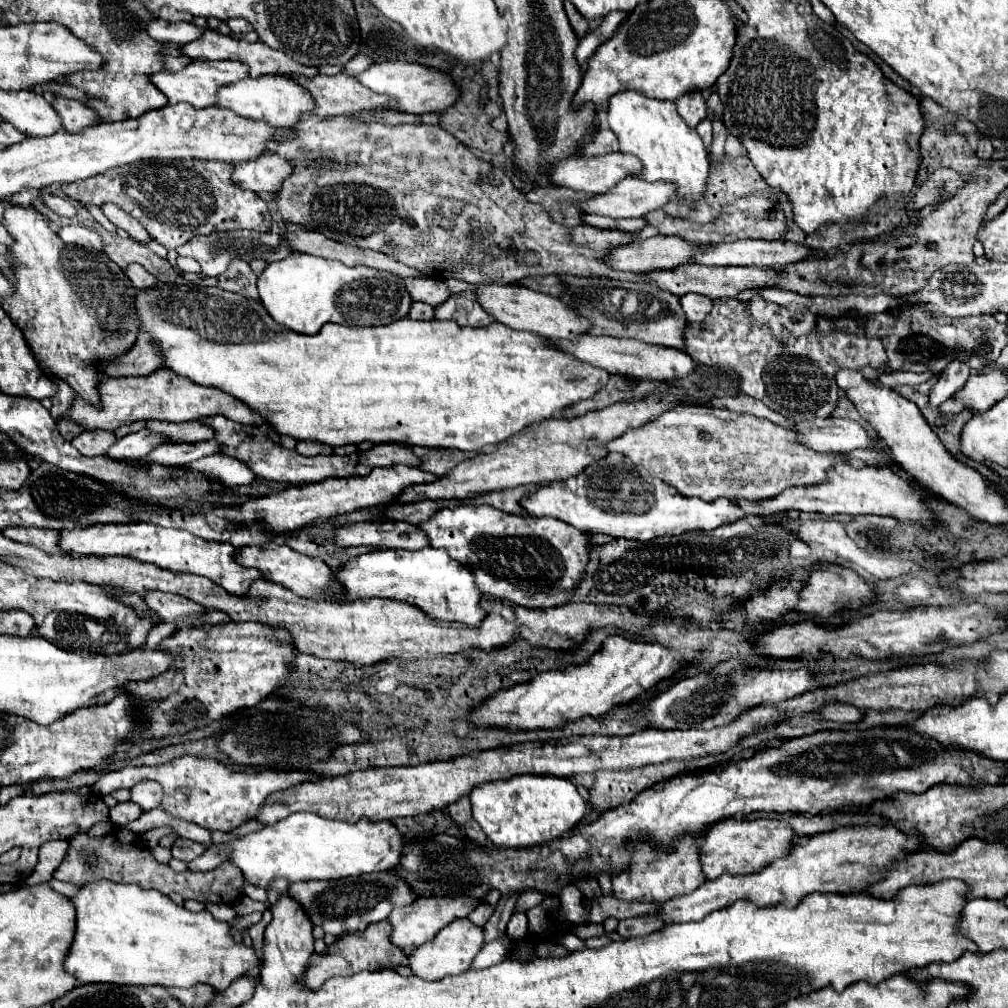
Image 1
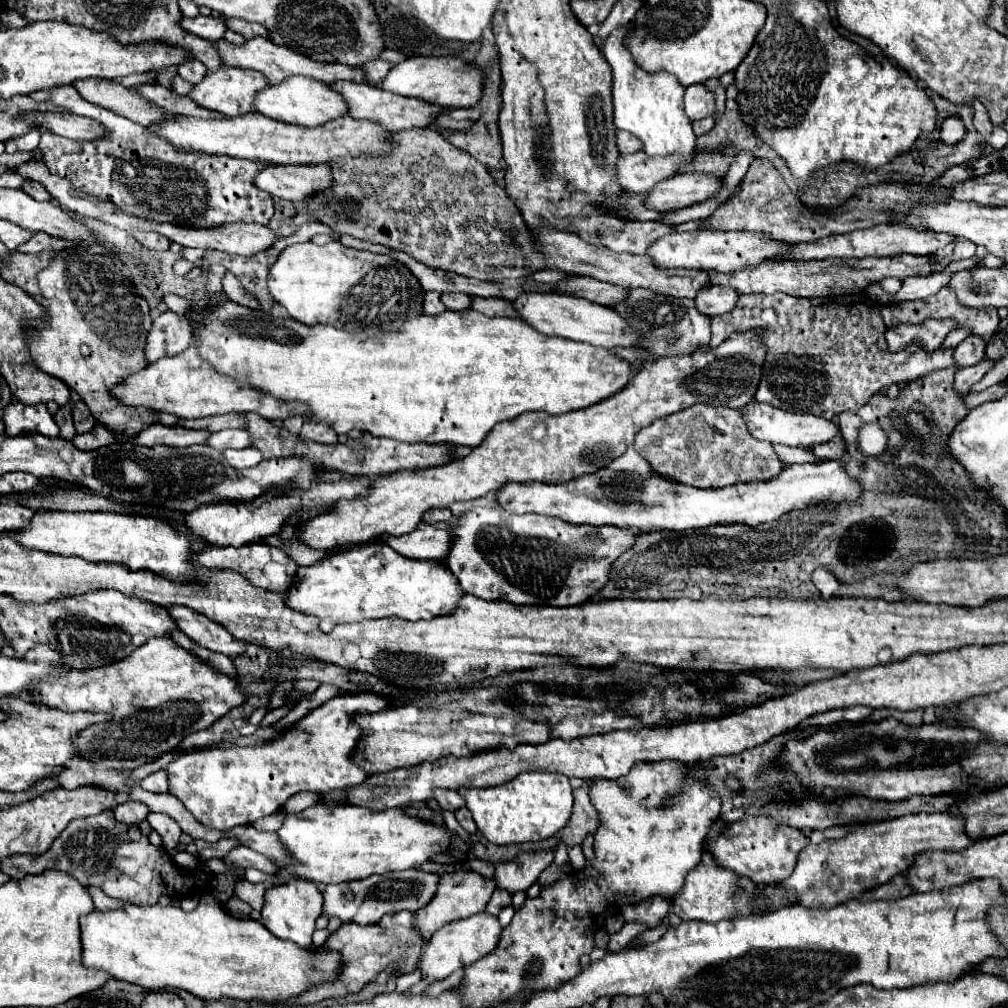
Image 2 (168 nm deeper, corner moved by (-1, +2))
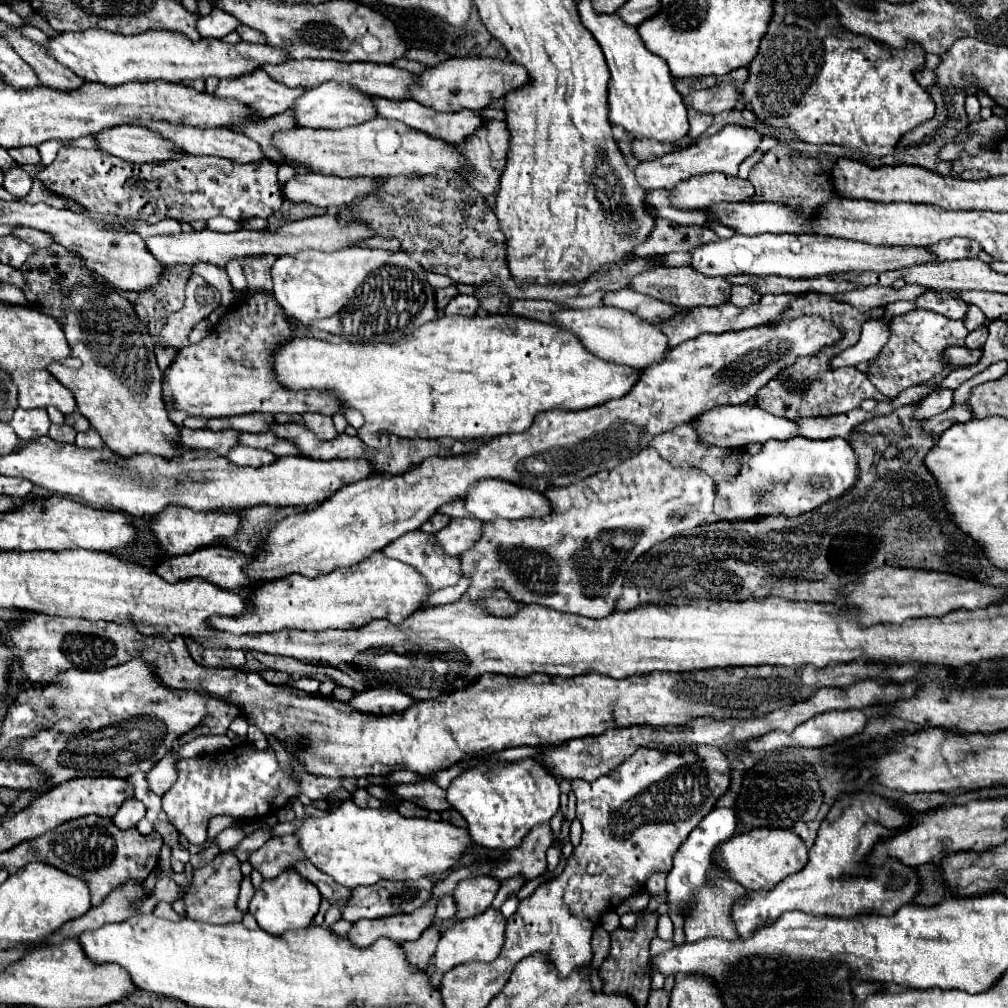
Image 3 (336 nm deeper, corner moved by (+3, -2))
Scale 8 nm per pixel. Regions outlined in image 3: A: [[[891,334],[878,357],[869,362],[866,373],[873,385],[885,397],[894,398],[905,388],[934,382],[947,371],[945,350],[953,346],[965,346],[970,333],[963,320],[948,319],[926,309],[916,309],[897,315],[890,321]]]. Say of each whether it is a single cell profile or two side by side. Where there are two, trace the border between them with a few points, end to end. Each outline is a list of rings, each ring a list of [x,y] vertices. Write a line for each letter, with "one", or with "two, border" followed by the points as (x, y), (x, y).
A: one

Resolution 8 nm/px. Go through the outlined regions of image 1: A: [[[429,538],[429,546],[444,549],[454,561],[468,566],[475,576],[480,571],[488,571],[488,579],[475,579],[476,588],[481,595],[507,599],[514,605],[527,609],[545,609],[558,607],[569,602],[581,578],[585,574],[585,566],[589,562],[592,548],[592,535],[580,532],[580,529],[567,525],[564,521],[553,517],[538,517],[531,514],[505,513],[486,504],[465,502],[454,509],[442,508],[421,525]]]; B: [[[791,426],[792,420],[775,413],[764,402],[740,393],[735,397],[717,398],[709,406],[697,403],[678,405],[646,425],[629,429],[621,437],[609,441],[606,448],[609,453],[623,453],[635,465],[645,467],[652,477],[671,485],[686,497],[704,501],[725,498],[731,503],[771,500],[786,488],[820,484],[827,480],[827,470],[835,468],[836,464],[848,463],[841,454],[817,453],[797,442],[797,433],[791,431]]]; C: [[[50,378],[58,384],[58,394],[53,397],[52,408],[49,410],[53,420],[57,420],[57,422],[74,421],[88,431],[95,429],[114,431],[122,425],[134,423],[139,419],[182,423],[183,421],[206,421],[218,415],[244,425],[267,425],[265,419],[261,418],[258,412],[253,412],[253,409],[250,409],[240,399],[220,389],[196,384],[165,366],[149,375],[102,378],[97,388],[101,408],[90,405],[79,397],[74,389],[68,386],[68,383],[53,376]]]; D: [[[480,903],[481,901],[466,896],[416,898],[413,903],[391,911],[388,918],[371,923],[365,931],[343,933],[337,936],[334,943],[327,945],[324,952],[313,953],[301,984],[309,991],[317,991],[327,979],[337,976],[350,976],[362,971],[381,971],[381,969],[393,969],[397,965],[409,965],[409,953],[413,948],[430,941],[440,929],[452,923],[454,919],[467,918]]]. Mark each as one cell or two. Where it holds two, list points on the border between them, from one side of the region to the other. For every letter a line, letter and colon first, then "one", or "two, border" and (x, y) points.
A: one
B: two, border (709, 405), (737, 412), (748, 412), (781, 426), (789, 427)
C: two, border (76, 393), (68, 411), (57, 420)
D: two, border (386, 918), (392, 927), (391, 941), (408, 953)

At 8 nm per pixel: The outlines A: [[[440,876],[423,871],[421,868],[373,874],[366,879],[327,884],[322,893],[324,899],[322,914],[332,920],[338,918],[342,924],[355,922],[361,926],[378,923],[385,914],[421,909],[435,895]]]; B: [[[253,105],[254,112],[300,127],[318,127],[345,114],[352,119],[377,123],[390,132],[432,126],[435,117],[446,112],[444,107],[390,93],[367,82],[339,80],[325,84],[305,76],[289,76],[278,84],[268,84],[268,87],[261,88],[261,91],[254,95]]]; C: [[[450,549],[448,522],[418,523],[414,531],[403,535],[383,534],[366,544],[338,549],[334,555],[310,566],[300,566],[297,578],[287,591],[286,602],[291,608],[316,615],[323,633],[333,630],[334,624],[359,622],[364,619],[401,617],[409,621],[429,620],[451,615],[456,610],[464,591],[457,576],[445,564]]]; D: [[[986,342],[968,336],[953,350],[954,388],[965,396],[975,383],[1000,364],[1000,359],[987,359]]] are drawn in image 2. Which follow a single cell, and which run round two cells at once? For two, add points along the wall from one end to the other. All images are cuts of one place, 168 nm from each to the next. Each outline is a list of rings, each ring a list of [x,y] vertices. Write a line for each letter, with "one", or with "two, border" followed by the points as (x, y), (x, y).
A: one
B: two, border (330, 84), (344, 101), (345, 113)
C: two, border (377, 541), (385, 542), (405, 556), (412, 558), (434, 558), (444, 561)
D: two, border (985, 358), (983, 357), (976, 363), (964, 366), (954, 372)

